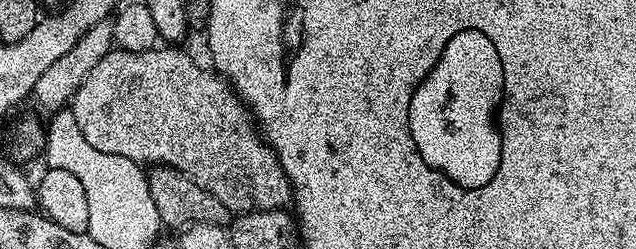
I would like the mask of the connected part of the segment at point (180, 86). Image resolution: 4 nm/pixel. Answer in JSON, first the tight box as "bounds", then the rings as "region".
{"bounds":[70,48,292,215],"region":[[[114,48],[90,68],[90,76],[86,76],[71,98],[70,109],[82,136],[86,136],[86,144],[98,148],[98,152],[126,156],[126,160],[149,167],[173,166],[206,188],[206,192],[218,196],[233,215],[285,209],[292,202],[292,185],[278,156],[264,141],[256,119],[239,94],[219,74],[208,70],[196,66],[195,60],[180,48],[146,52]]]}

